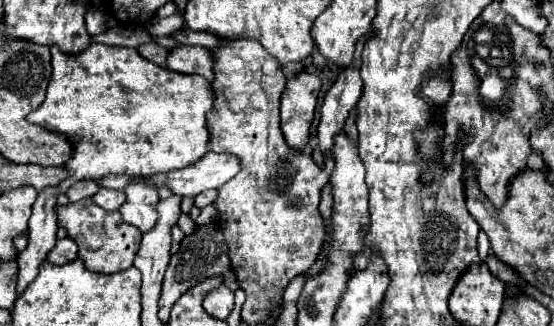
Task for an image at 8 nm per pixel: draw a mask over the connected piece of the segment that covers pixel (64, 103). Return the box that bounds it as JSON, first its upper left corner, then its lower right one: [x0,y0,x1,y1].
[17,43,213,293]

